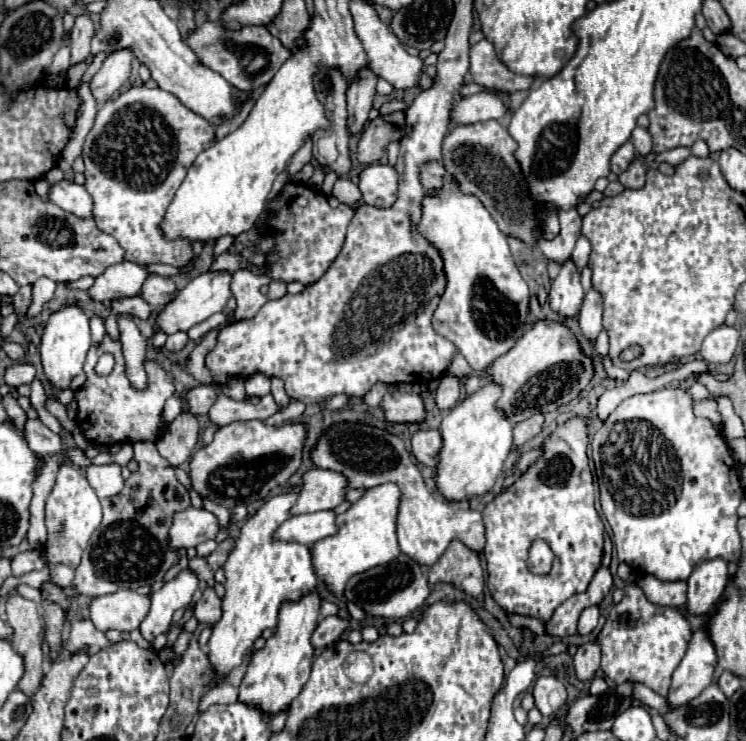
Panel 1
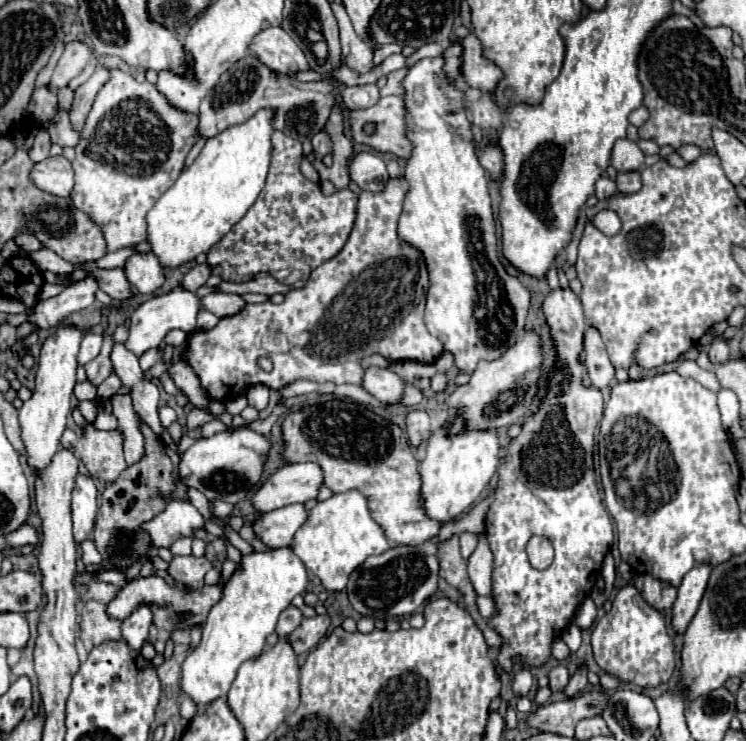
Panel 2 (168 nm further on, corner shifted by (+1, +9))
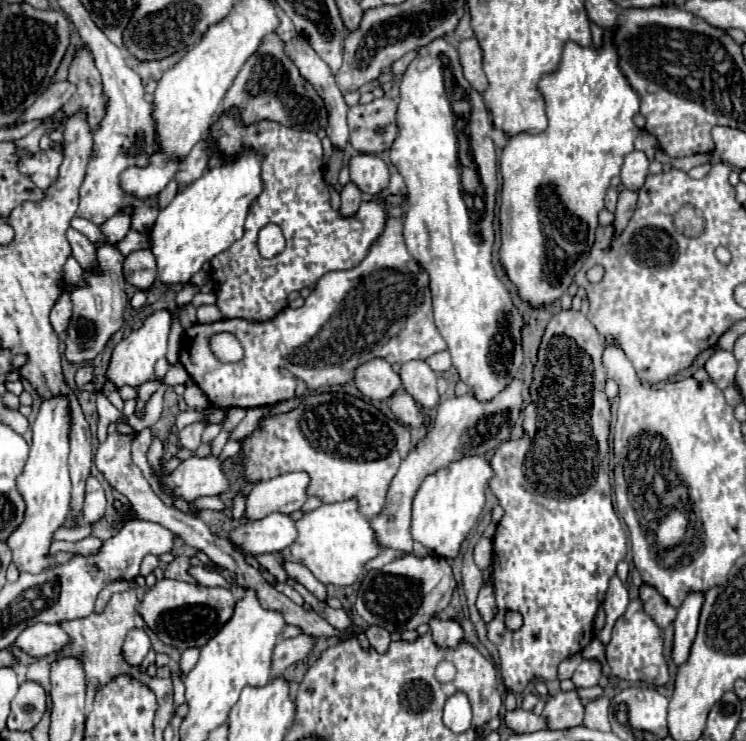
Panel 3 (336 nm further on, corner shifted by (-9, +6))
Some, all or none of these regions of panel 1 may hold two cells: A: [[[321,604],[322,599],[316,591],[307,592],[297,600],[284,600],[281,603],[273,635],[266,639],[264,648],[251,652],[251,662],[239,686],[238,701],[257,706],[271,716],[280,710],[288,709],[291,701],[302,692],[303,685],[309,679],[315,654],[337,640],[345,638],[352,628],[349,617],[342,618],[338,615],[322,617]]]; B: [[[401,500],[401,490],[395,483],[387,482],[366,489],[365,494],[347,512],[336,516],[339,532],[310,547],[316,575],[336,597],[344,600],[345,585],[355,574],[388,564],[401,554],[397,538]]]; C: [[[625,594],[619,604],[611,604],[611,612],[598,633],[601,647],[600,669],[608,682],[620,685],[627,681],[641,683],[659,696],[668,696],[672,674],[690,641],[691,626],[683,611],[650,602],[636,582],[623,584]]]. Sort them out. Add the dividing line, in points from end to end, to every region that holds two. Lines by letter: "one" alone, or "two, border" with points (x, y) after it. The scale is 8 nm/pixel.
A: two, border (322, 617), (310, 637), (310, 643), (317, 651)
B: one
C: one

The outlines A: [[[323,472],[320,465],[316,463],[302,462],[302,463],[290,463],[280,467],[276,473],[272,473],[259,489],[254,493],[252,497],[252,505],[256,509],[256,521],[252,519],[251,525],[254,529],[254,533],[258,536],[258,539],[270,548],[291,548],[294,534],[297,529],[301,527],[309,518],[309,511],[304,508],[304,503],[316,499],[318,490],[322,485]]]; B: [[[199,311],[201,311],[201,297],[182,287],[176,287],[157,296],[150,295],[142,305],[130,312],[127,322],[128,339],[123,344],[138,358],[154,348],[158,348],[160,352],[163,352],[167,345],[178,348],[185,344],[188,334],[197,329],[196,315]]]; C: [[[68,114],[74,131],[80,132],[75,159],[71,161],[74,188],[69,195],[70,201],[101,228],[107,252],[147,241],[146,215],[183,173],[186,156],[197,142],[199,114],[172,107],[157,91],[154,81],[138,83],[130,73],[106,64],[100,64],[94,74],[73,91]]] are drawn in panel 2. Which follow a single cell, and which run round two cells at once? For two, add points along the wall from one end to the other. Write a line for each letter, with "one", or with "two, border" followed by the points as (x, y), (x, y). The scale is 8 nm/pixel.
A: two, border (302, 504), (296, 502), (286, 506), (279, 506), (256, 515)
B: two, border (187, 334), (180, 328), (174, 328), (165, 335), (157, 347)
C: two, border (108, 66), (108, 78), (95, 94), (80, 132)

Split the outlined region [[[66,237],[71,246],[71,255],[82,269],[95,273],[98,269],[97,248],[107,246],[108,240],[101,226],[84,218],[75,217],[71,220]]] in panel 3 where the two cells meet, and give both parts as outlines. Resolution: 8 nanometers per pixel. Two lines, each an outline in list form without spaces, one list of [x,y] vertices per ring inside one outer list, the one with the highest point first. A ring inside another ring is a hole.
[[[73,218],[73,220],[71,220],[70,227],[84,234],[84,236],[86,236],[92,244],[96,245],[97,248],[107,246],[108,244],[108,240],[106,239],[104,232],[102,232],[101,226],[93,224],[84,218]]]
[[[69,228],[66,237],[71,246],[71,255],[82,269],[95,273],[98,269],[97,247],[84,234],[74,228]]]

